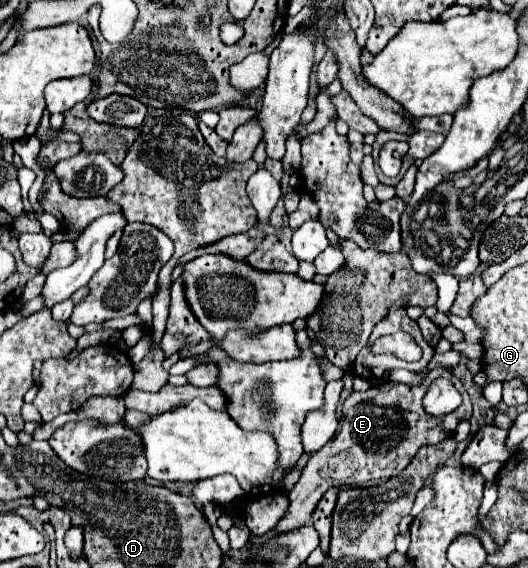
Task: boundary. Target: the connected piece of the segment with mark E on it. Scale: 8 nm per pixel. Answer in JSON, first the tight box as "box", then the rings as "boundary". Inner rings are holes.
{"box":[274,368,472,532],"boundary":[[[444,368],[432,370],[420,388],[412,388],[412,386],[398,384],[398,382],[388,382],[380,388],[370,388],[366,392],[352,392],[344,400],[340,426],[338,426],[334,438],[322,450],[318,450],[310,458],[306,468],[302,470],[300,480],[294,484],[292,492],[288,494],[290,508],[274,530],[286,532],[286,530],[294,530],[294,528],[308,524],[318,500],[330,488],[378,486],[378,484],[390,480],[392,476],[398,476],[410,464],[410,460],[414,458],[414,454],[418,452],[420,446],[438,444],[440,440],[452,436],[458,422],[464,418],[470,418],[470,416],[472,416],[470,396],[466,394],[462,382],[456,380],[456,376]],[[436,378],[448,378],[450,382],[454,382],[458,392],[462,394],[462,406],[458,410],[454,410],[452,414],[444,414],[438,418],[430,416],[422,404],[422,398],[426,396],[428,386]]]}

